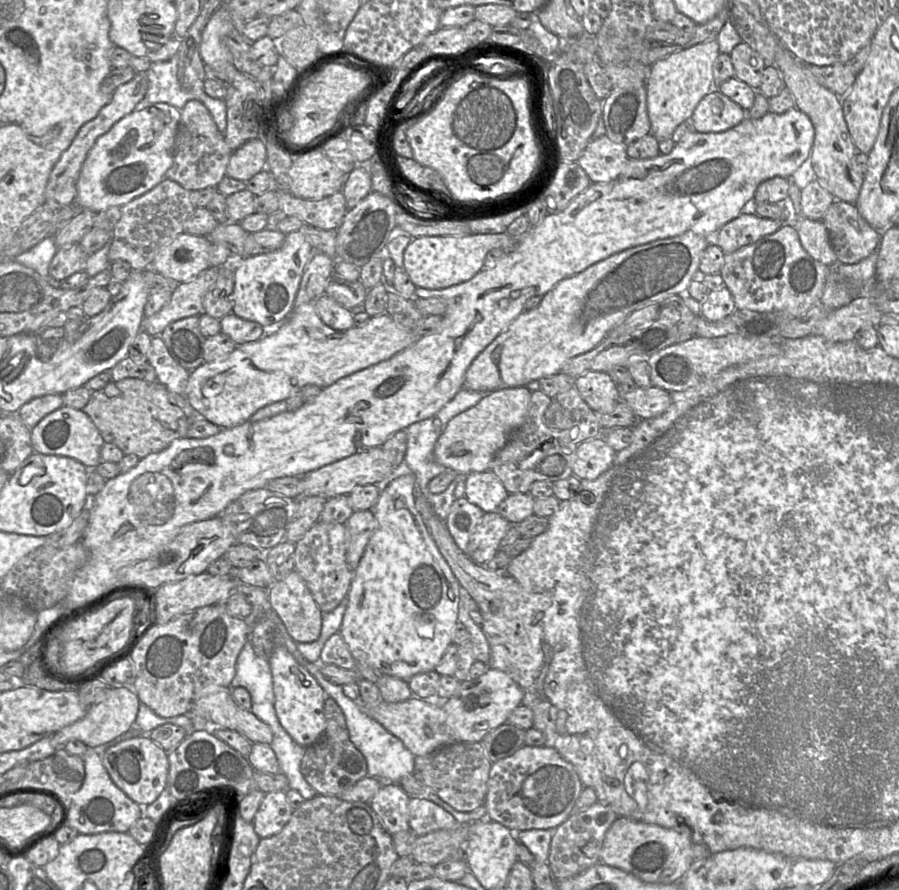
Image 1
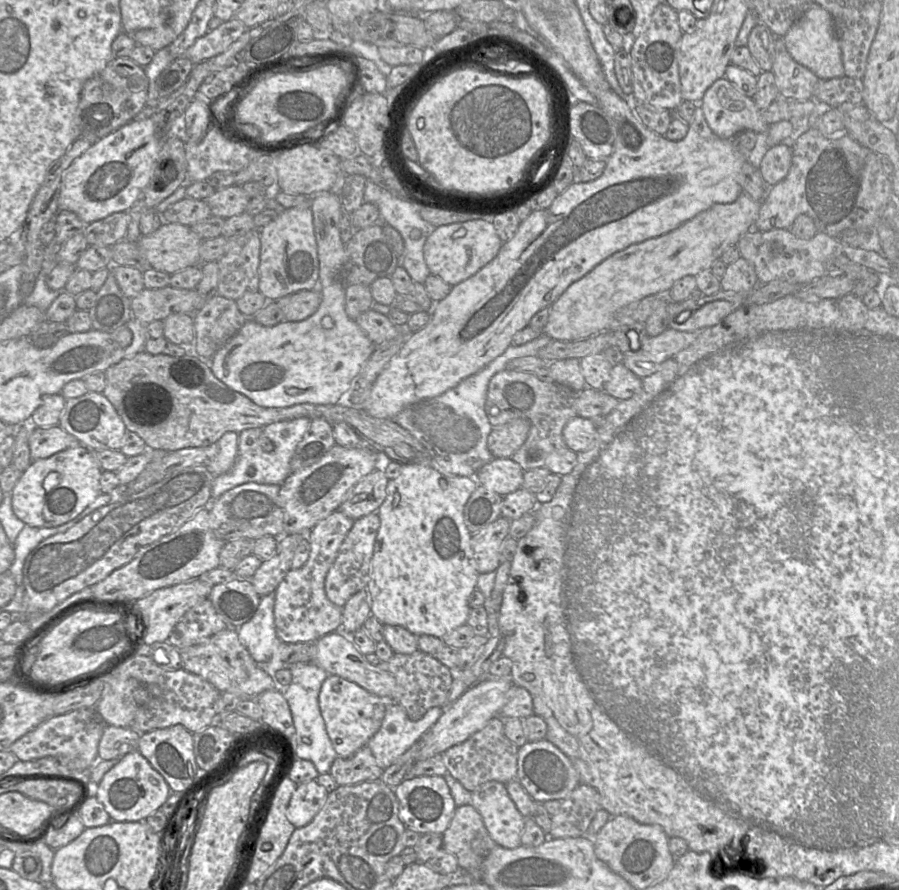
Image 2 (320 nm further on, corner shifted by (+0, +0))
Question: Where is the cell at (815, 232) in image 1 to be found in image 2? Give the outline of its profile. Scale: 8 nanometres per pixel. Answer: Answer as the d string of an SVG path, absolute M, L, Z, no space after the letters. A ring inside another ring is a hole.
M717 79L704 93L700 106L704 117L712 132L722 139L731 140L744 130L751 130L757 134L765 134L770 125L762 118L761 110L751 97L745 96L728 79Z

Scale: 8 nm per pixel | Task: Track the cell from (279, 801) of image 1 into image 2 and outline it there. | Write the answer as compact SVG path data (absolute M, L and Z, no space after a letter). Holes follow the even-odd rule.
M316 780L298 785L286 810L287 819L296 828L309 824L324 806L328 794Z

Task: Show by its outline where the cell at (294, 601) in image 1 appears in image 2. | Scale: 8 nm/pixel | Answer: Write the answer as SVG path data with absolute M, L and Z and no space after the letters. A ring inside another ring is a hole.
M370 513L354 521L341 544L338 555L325 578L325 593L335 605L343 607L356 592L366 589L376 536L380 527L377 513Z

